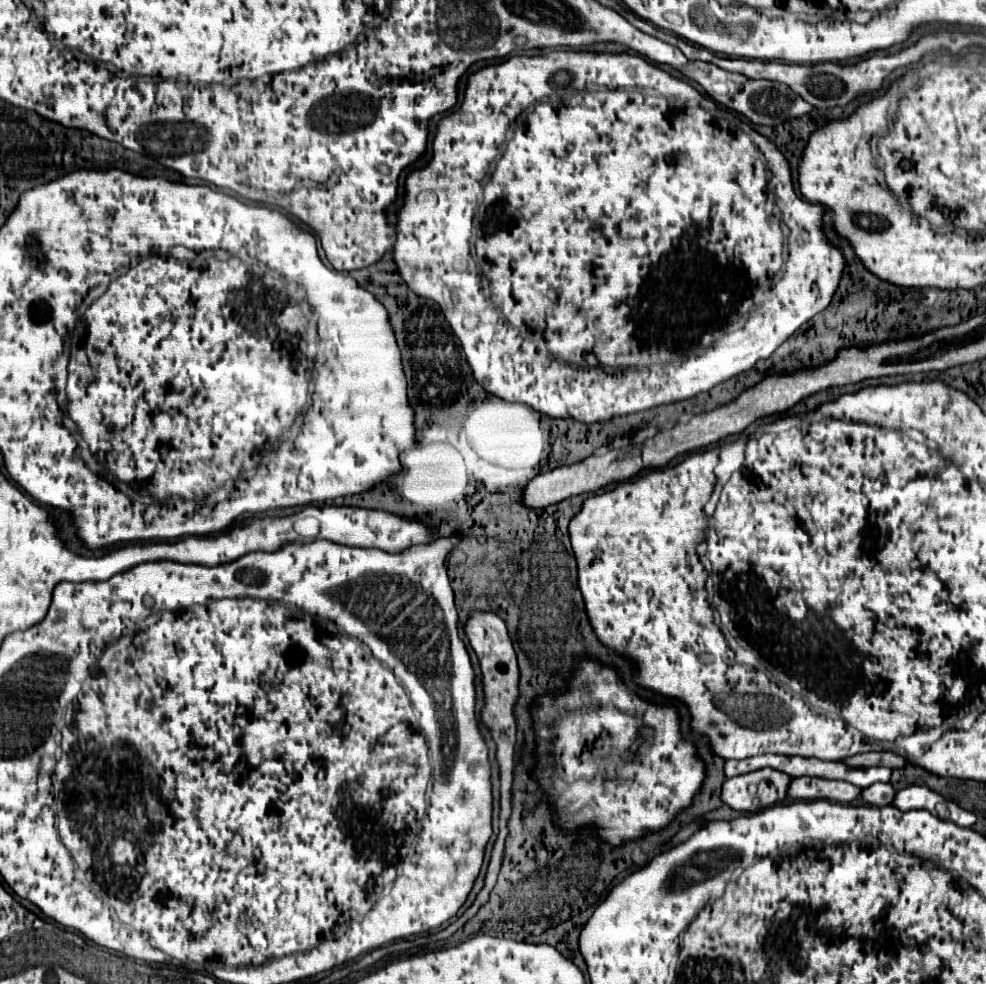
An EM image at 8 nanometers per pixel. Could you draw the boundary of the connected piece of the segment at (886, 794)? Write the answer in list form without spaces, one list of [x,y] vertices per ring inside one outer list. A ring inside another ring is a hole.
[[[877,783],[877,785],[871,785],[869,789],[863,791],[861,795],[869,805],[875,805],[875,807],[885,807],[885,805],[891,805],[893,799],[895,799],[895,789],[891,783]]]

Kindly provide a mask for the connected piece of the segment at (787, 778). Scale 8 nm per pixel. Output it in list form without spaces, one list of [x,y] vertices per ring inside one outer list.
[[[759,769],[725,781],[721,799],[735,811],[761,811],[787,799],[793,777],[777,769]]]

